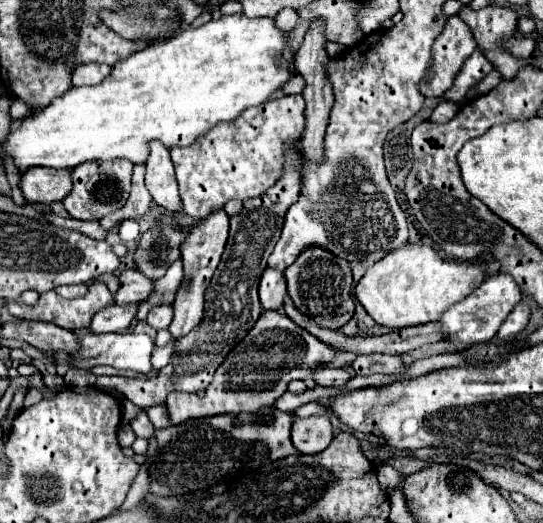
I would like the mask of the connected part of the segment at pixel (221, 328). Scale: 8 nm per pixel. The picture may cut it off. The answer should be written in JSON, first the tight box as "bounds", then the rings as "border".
{"bounds":[96,144,300,408],"border":[[[292,144],[284,154],[284,170],[280,180],[266,190],[266,194],[246,200],[244,210],[230,218],[230,238],[226,242],[226,250],[222,254],[222,260],[214,272],[214,278],[206,290],[206,304],[204,304],[204,318],[202,322],[186,336],[182,336],[176,344],[174,358],[152,378],[134,380],[124,376],[98,376],[96,388],[100,390],[118,390],[128,400],[132,400],[140,408],[150,408],[164,404],[168,392],[182,390],[182,392],[198,392],[204,390],[212,382],[214,370],[222,364],[222,358],[246,336],[246,332],[254,326],[258,320],[262,306],[258,300],[258,282],[262,272],[266,270],[266,260],[270,252],[274,250],[284,216],[288,208],[298,202],[300,196],[300,154],[296,154],[298,148]]]}

